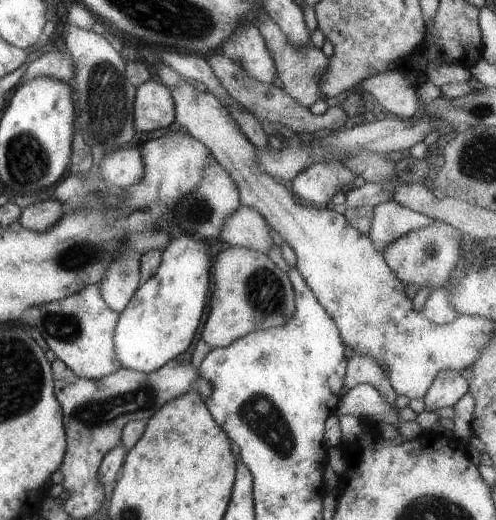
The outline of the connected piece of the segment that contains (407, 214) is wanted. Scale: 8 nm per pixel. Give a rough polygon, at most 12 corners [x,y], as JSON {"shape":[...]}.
{"shape":[[393,199],[373,206],[369,237],[382,253],[433,218]]}

